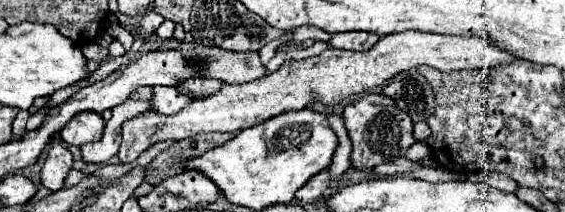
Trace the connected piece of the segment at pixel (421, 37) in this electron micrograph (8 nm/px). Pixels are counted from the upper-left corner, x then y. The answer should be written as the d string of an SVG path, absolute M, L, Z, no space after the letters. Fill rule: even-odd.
M398 32L380 38L380 42L366 52L350 52L350 50L334 50L302 60L302 62L286 62L278 72L264 76L262 80L254 80L240 86L224 86L216 94L208 98L200 98L190 102L178 114L164 116L160 112L146 112L142 116L130 118L122 126L122 144L118 150L120 162L134 162L148 146L164 140L184 140L194 134L208 132L240 132L264 120L270 120L288 110L302 110L310 102L320 102L324 106L336 106L342 100L364 94L396 74L416 68L416 66L432 66L442 72L464 70L464 68L486 68L498 66L506 62L514 62L506 50L492 46L484 36L448 36L448 34L428 34L428 32Z

